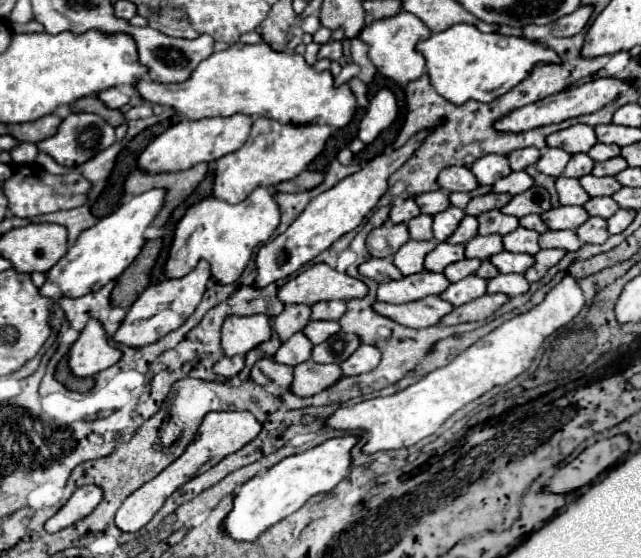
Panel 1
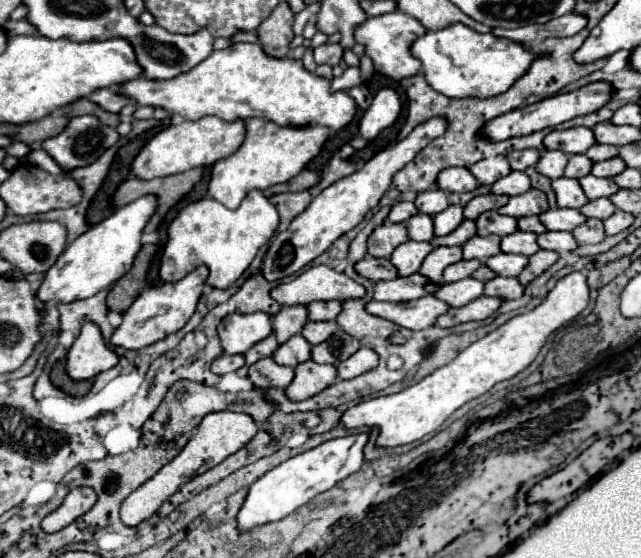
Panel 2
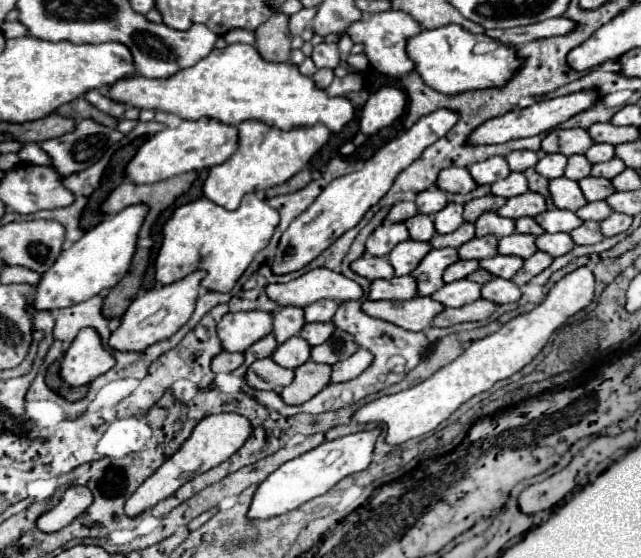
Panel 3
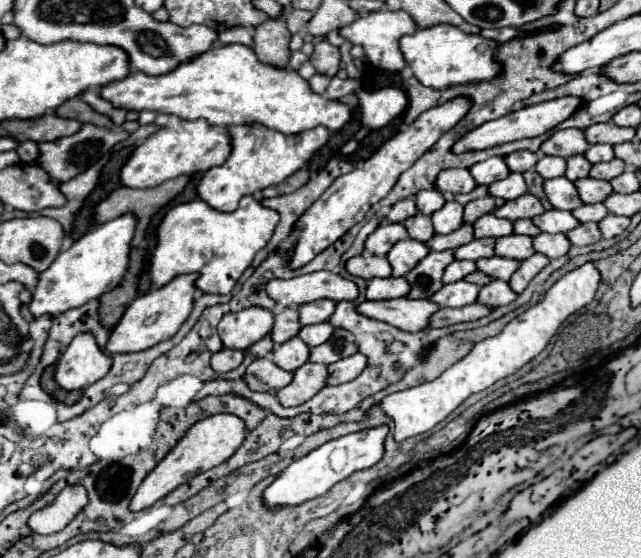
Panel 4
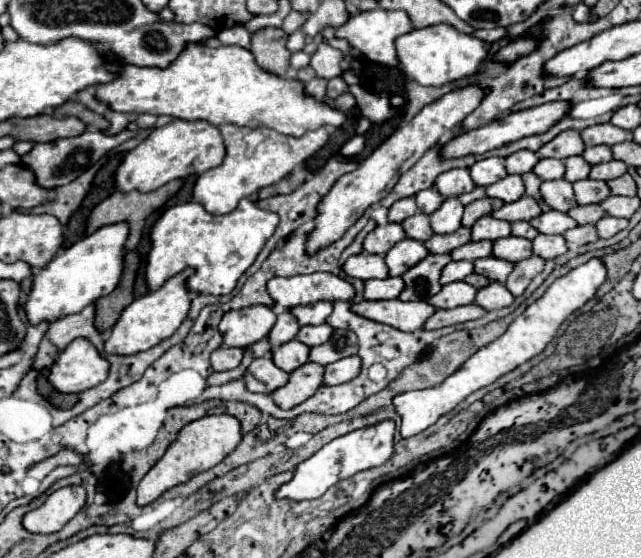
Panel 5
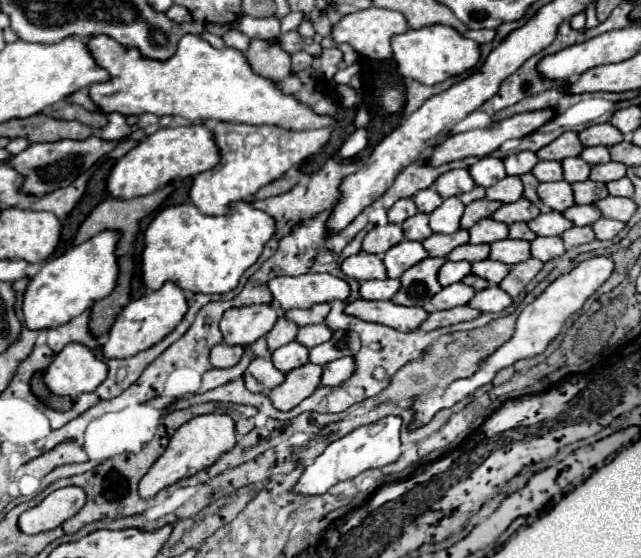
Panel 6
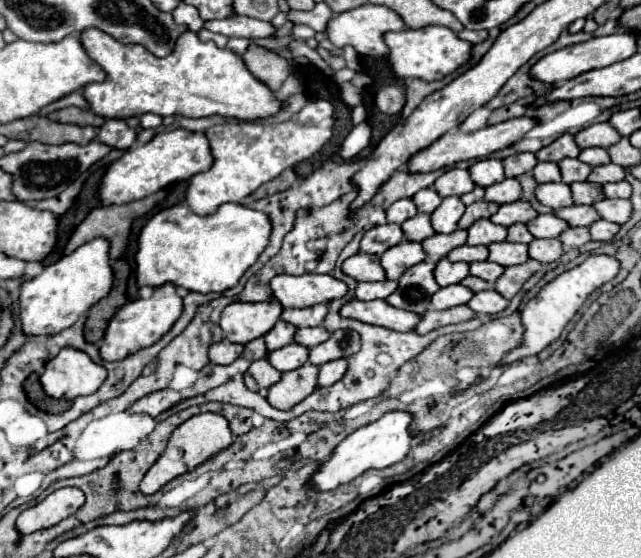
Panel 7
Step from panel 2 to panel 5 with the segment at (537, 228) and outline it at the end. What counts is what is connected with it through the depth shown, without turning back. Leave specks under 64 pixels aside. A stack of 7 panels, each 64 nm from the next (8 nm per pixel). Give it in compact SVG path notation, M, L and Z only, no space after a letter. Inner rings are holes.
M516 222L516 224L512 224L512 236L522 236L528 240L534 240L538 236L538 232L528 222Z

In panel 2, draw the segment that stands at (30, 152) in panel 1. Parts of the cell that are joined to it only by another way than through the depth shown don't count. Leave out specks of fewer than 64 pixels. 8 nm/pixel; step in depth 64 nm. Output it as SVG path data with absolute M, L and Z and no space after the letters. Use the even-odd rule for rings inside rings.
M12 142L8 148L4 148L6 150L6 154L10 154L10 156L16 156L18 160L26 160L26 154L30 152L30 146L28 144L24 144L24 142Z

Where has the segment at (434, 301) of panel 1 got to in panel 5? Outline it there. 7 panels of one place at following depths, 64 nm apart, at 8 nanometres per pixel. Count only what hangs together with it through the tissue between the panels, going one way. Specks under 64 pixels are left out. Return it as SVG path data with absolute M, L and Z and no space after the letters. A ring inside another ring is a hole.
M362 300L350 306L352 312L380 324L388 324L402 332L414 332L424 326L424 322L434 314L428 302L402 302L402 300Z

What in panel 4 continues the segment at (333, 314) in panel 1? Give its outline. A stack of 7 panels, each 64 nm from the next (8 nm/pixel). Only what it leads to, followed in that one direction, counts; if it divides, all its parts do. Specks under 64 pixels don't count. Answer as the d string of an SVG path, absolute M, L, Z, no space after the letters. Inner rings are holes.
M316 300L312 304L304 304L304 306L298 308L300 324L302 326L310 326L310 324L326 322L332 316L334 308L336 308L336 304L332 300Z

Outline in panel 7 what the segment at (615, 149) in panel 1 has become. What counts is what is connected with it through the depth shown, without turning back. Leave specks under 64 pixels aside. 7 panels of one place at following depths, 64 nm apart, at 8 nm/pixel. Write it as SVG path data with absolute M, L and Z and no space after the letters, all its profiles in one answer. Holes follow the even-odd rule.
M584 148L584 150L580 150L578 160L586 162L590 166L602 166L602 164L610 162L610 156L604 148Z

